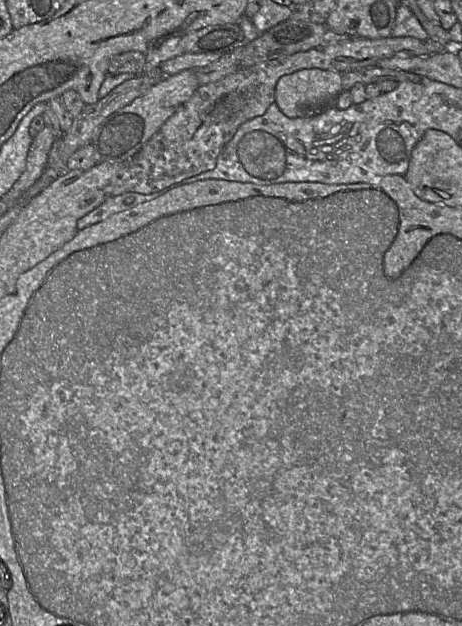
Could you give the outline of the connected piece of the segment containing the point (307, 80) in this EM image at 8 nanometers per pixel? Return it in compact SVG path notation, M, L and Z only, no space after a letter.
M303 69L284 75L278 80L275 87L275 103L288 118L312 117L334 106L341 92L342 75L340 73L322 69Z

